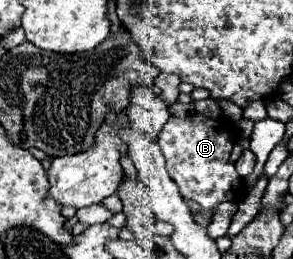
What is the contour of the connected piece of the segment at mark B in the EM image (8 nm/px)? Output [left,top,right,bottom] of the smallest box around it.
[158,113,246,229]

